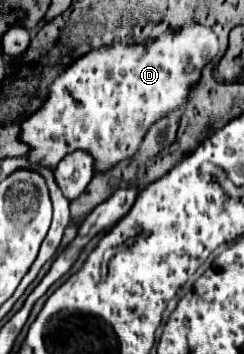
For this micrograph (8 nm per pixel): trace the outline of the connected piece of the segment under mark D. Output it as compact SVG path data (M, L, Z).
M185 23L179 29L171 29L157 39L149 39L149 49L183 49L183 51L117 51L113 47L101 47L85 53L75 59L63 75L59 75L59 83L55 81L49 87L49 97L41 109L37 109L29 119L25 119L19 127L19 141L29 147L27 159L33 163L41 163L49 169L57 167L65 155L83 149L93 157L93 169L99 173L109 171L119 161L129 159L137 153L145 133L149 127L161 117L179 111L185 107L193 85L199 83L203 67L219 53L217 35L199 23Z

